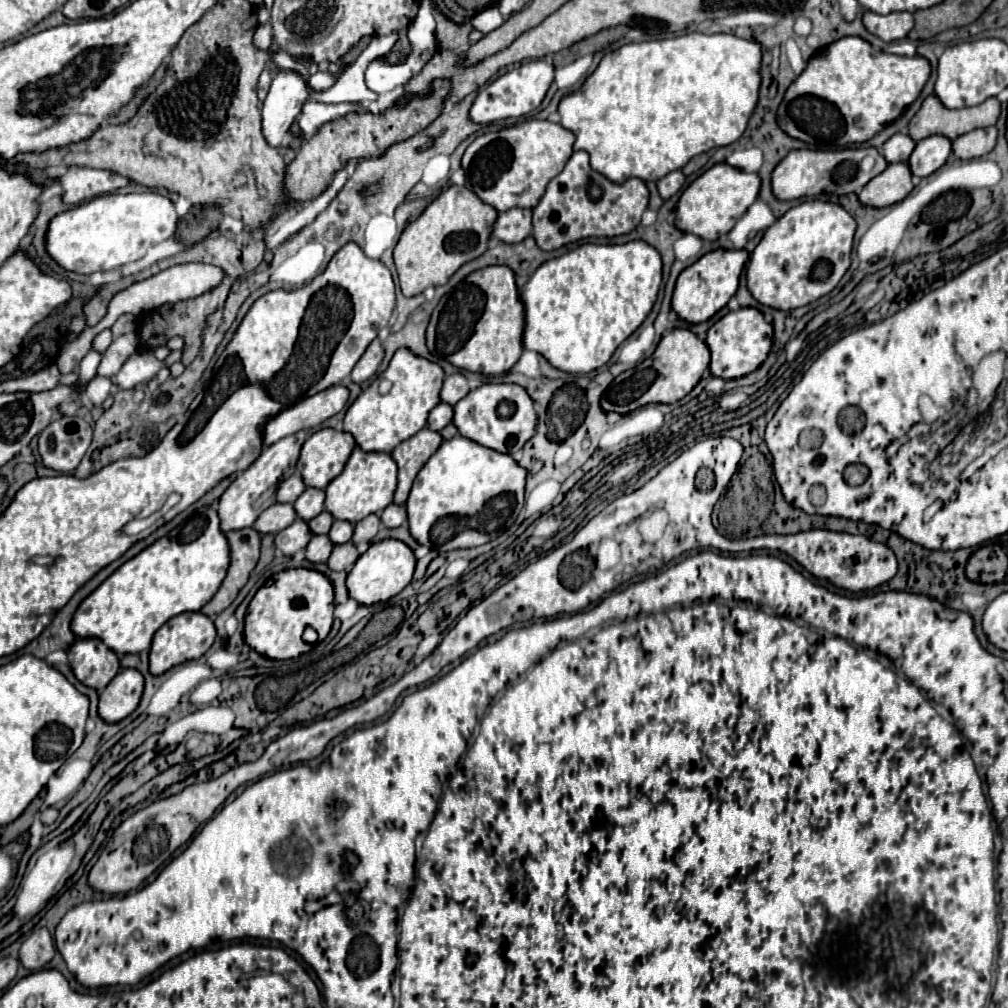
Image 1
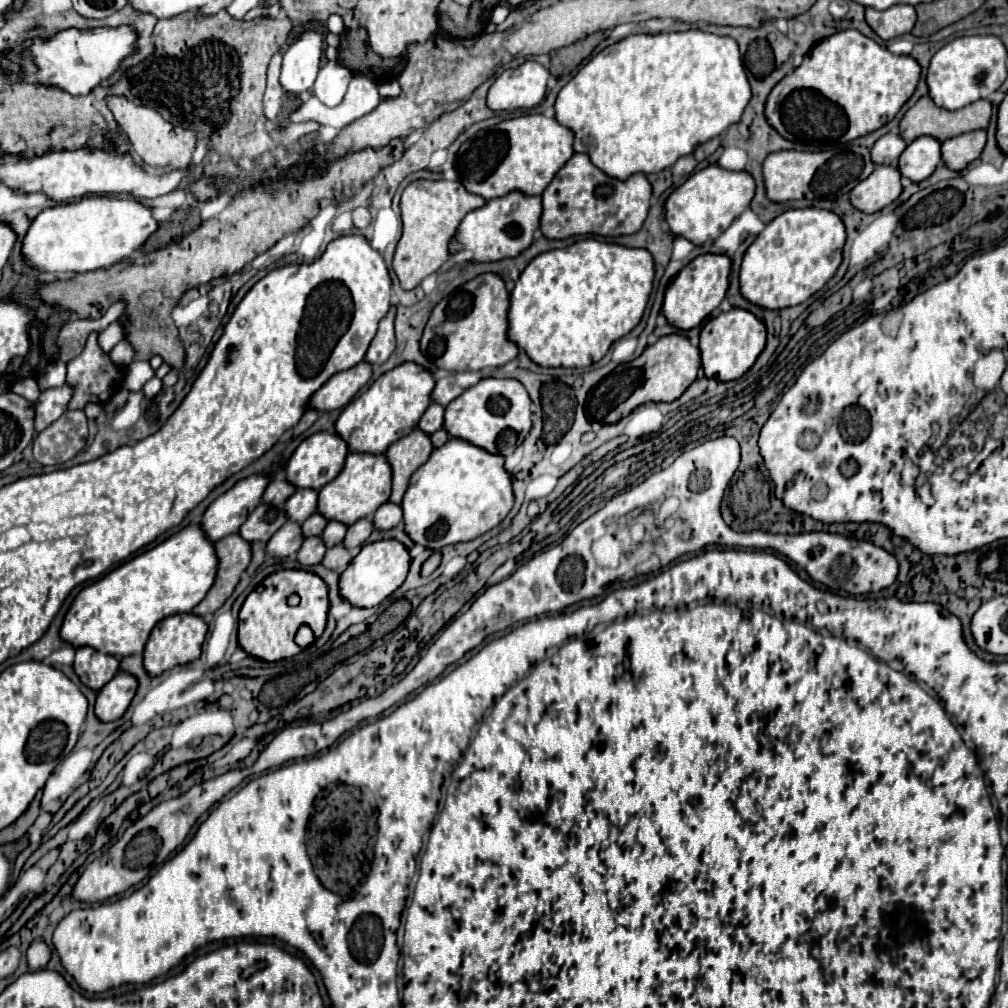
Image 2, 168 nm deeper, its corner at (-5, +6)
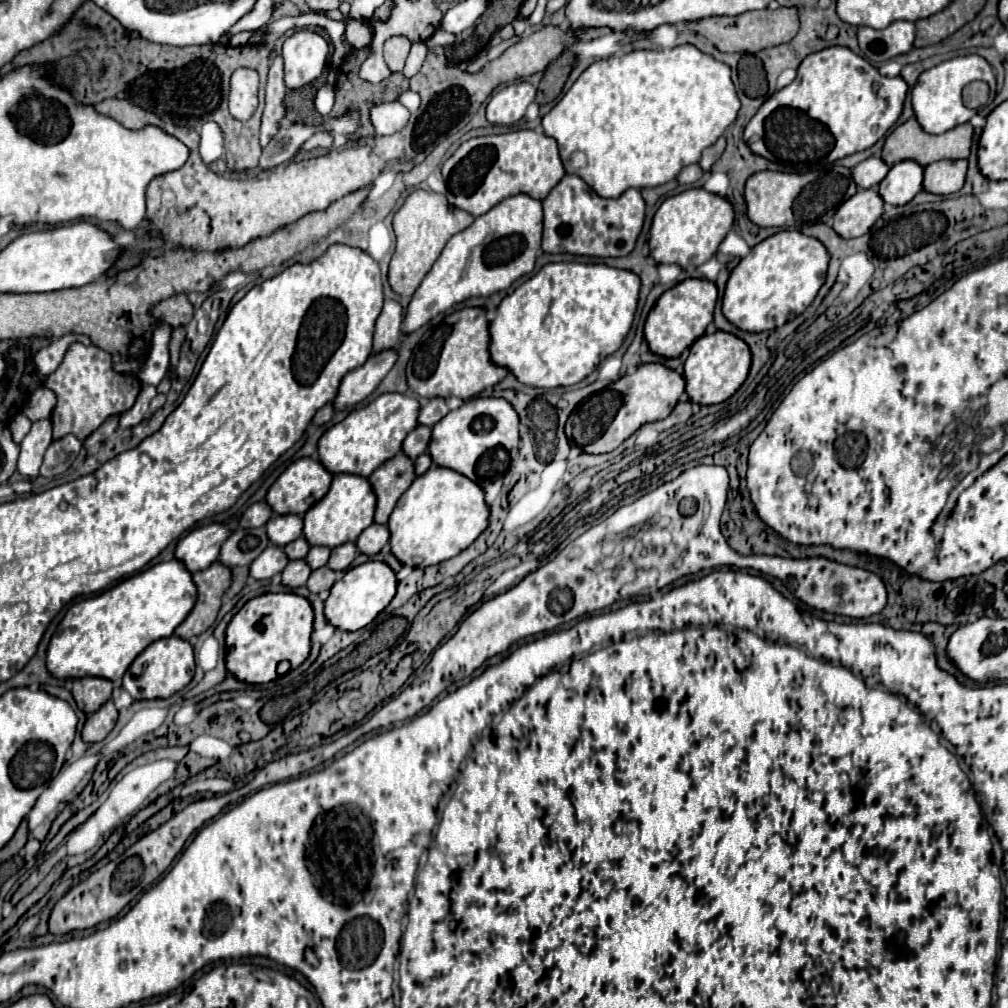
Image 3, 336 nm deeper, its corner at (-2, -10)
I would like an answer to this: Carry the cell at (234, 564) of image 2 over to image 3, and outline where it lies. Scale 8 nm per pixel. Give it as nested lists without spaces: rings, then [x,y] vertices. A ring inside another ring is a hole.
[[[214,562],[206,570],[194,572],[194,582],[198,586],[198,602],[188,618],[174,630],[174,634],[184,640],[200,636],[216,622],[222,596],[232,584],[232,570],[224,568],[220,562]]]

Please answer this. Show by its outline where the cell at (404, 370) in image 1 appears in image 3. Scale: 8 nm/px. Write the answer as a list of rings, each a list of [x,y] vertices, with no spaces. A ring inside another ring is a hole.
[[[388,392],[378,396],[374,402],[352,410],[342,422],[334,424],[330,430],[324,432],[318,442],[320,462],[332,474],[348,472],[368,478],[380,464],[384,464],[402,450],[402,442],[408,432],[418,426],[418,412],[420,404],[412,396],[400,392]]]

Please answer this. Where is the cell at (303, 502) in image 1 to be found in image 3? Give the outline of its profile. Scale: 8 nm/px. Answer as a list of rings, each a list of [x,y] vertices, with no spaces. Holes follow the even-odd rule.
[[[288,514],[288,516],[274,516],[266,524],[268,538],[274,544],[278,544],[278,546],[286,546],[292,540],[300,538],[302,536],[302,528],[304,528],[302,516],[292,516],[292,514]]]

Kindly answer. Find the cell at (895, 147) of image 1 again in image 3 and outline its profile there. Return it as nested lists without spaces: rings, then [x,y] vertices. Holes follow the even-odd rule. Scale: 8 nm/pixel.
[[[868,158],[852,168],[852,178],[858,188],[876,188],[884,180],[888,170],[890,166],[882,158]]]

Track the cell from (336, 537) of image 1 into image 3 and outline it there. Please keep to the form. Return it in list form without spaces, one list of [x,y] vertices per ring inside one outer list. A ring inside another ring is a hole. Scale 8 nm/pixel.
[[[312,546],[308,556],[306,556],[306,562],[310,568],[322,568],[328,564],[328,556],[330,556],[330,548],[326,546]]]

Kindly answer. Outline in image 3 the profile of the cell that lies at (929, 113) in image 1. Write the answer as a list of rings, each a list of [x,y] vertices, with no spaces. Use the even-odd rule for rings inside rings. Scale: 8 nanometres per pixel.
[[[910,118],[908,122],[904,122],[902,126],[898,126],[888,138],[886,138],[886,144],[882,148],[882,160],[886,164],[898,164],[902,160],[916,160],[918,164],[922,166],[928,166],[936,160],[956,160],[956,158],[968,158],[970,156],[970,148],[972,148],[972,138],[974,138],[974,128],[972,124],[960,124],[944,134],[938,134],[938,136],[932,136],[932,134],[926,134],[918,120],[916,118]]]

